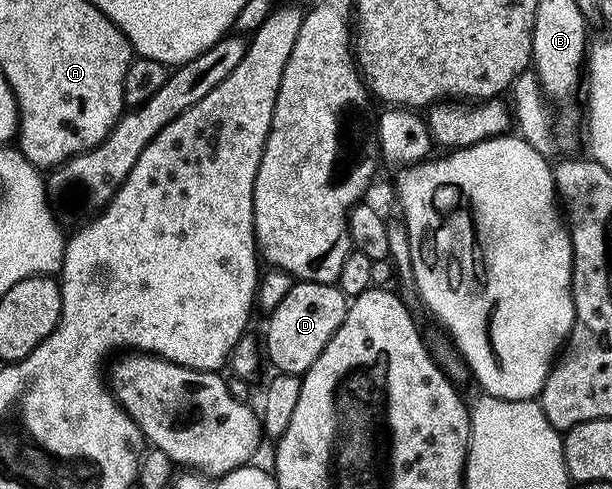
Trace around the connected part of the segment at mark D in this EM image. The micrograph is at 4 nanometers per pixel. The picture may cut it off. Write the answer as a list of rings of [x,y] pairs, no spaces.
[[[296,282],[294,287],[289,289],[289,293],[285,295],[285,299],[277,305],[274,311],[270,312],[268,318],[271,320],[267,323],[267,349],[265,345],[265,353],[266,356],[268,353],[271,357],[271,361],[276,367],[275,371],[300,377],[306,375],[307,370],[313,365],[313,361],[317,361],[317,357],[321,357],[325,345],[329,345],[333,333],[337,333],[337,329],[341,329],[347,316],[348,306],[349,299],[338,286],[330,283]]]

